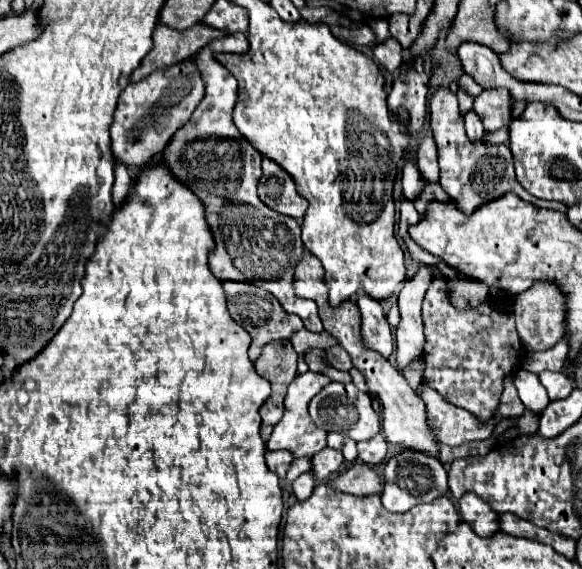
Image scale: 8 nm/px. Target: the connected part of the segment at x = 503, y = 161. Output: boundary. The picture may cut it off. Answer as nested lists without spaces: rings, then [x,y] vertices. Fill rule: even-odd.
[[[437,88],[429,99],[429,124],[433,130],[433,138],[437,142],[439,150],[439,183],[441,188],[449,194],[449,198],[461,208],[461,212],[471,214],[481,204],[487,204],[507,192],[515,192],[523,200],[535,204],[535,206],[545,206],[545,208],[557,208],[553,202],[539,200],[521,188],[521,184],[515,178],[513,170],[513,158],[509,152],[509,146],[501,146],[501,154],[489,154],[489,146],[485,142],[471,142],[465,136],[465,126],[463,126],[463,116],[459,112],[459,102],[457,96],[449,88]]]

